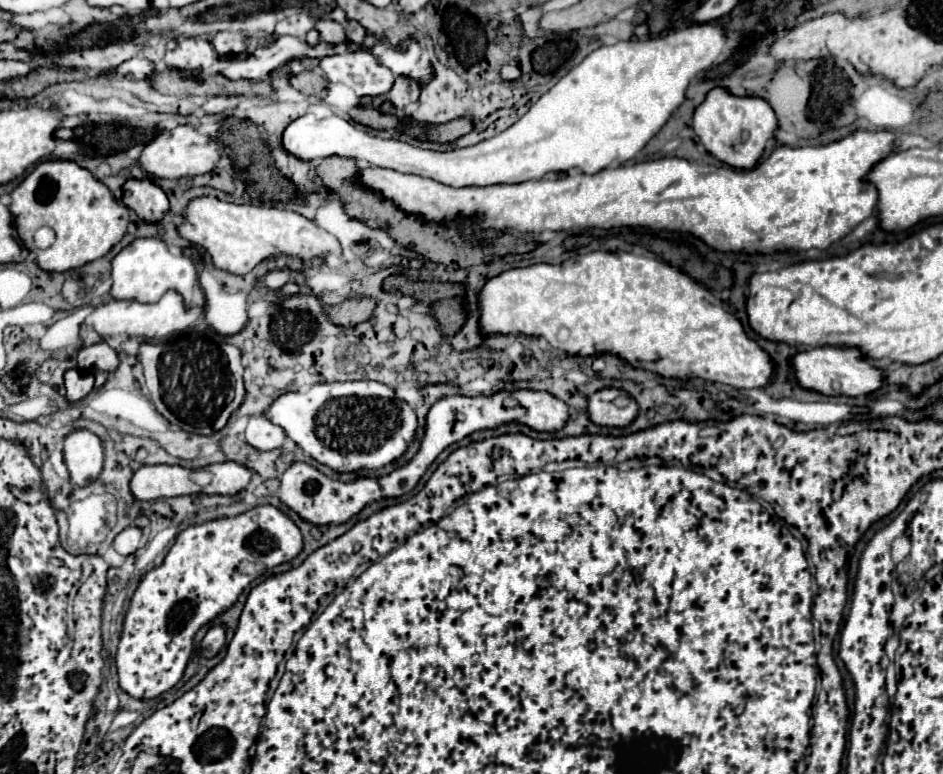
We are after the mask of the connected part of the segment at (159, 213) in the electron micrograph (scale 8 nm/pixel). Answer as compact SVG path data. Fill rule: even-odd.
M130 179L122 187L124 205L130 207L140 219L148 223L156 223L170 209L168 197L164 191L154 185L150 179Z

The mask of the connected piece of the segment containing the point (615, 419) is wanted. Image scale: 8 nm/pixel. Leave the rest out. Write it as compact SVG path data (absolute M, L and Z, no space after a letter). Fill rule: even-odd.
M600 389L588 397L588 419L596 425L624 427L638 413L636 401L622 389Z

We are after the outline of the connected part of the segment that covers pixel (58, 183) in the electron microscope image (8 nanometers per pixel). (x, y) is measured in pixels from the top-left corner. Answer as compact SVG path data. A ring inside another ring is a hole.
M68 159L38 163L10 197L14 229L18 229L26 249L36 253L36 263L44 271L68 271L104 257L124 237L130 221L128 209L116 203L110 189L88 169ZM42 225L52 227L56 233L54 245L44 251L34 245L34 231Z

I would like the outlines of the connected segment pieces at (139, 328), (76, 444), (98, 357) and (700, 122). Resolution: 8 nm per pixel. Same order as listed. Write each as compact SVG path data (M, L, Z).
M170 289L162 295L160 301L156 303L140 303L140 301L134 301L134 299L112 299L100 307L94 309L92 315L86 317L86 323L94 325L96 333L106 339L106 337L114 337L114 335L136 335L136 337L150 337L150 339L162 339L174 331L184 331L188 329L190 325L194 325L200 317L202 317L202 311L204 311L204 305L192 305L192 307L186 307L184 303L184 297Z
M76 429L64 439L64 463L74 485L88 485L98 479L104 467L104 447L98 435L88 429Z
M106 341L82 347L78 351L78 367L112 371L118 367L118 353Z
M714 87L696 107L692 127L706 151L718 161L736 169L752 169L764 153L766 141L774 135L778 121L772 107L760 97L734 97L726 89Z

